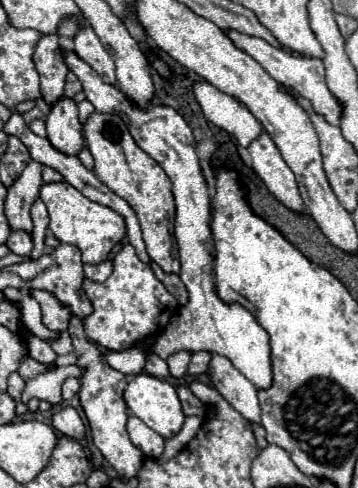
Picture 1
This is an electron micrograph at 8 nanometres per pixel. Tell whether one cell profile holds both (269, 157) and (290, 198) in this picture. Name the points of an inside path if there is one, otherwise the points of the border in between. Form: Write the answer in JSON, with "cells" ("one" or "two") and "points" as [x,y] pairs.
{"cells":"one","points":[[260,163]]}

